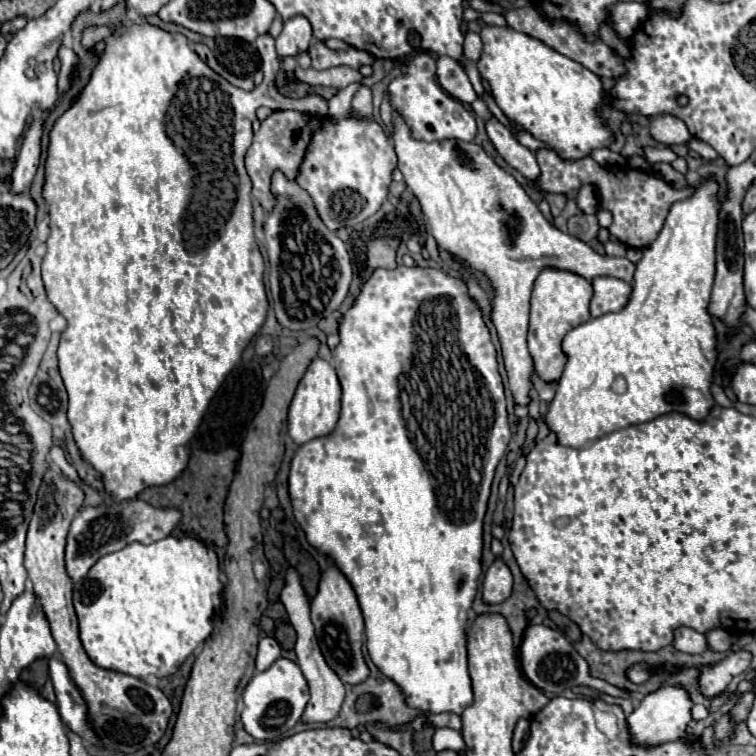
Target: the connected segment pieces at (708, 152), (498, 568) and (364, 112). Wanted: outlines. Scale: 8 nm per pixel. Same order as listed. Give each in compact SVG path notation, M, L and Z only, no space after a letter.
M691 138L691 141L687 144L688 148L697 152L701 157L705 157L705 159L709 159L709 161L715 161L717 159L717 153L715 153L715 149L711 147L711 145L707 145L707 143Z
M495 557L491 567L485 573L483 581L483 599L485 603L501 603L509 597L513 587L513 575L507 563L501 557Z
M359 87L359 91L355 93L353 97L353 103L351 103L351 111L361 115L361 117L371 117L373 113L373 105L371 105L371 89L369 87Z

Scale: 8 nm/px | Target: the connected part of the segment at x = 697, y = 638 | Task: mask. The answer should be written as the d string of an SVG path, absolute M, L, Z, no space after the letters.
M679 627L675 631L673 645L683 653L703 653L709 647L705 635L695 629L689 629L689 627Z

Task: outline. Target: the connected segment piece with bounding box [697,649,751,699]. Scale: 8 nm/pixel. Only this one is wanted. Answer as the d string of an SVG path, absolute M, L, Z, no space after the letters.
M733 651L723 661L707 665L699 665L699 677L697 677L697 689L703 697L711 699L717 695L723 695L733 679L733 673L741 673L737 669L749 669L751 655L747 651Z

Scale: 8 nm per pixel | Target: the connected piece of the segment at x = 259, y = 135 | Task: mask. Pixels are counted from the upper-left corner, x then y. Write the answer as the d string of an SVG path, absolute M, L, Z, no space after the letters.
M275 111L271 117L267 117L259 131L253 137L253 143L245 155L245 169L253 181L253 197L263 205L265 211L271 211L273 207L273 195L269 191L269 179L275 169L281 169L289 179L295 179L299 173L299 165L303 161L305 149L309 145L311 133L319 129L321 121L317 117L311 117L307 113L299 111Z

